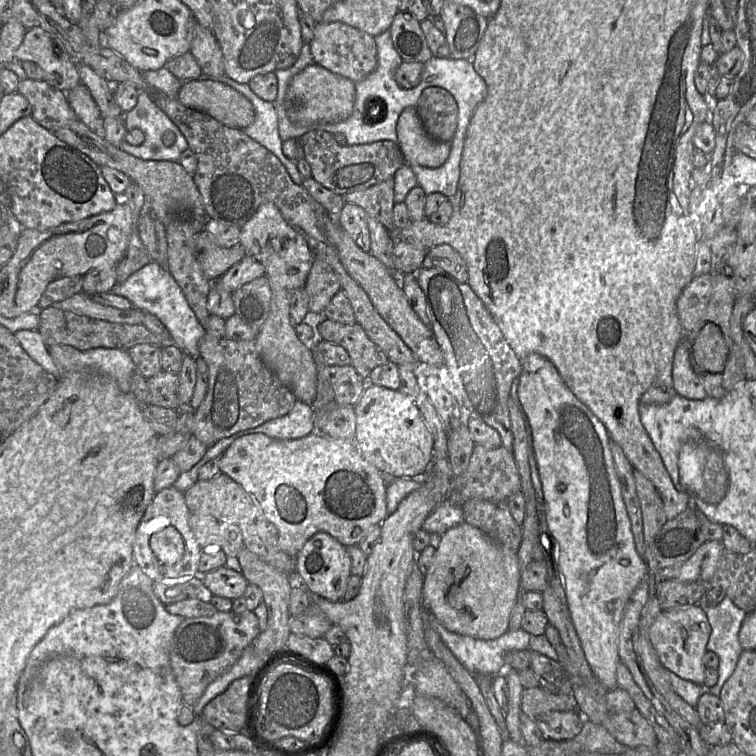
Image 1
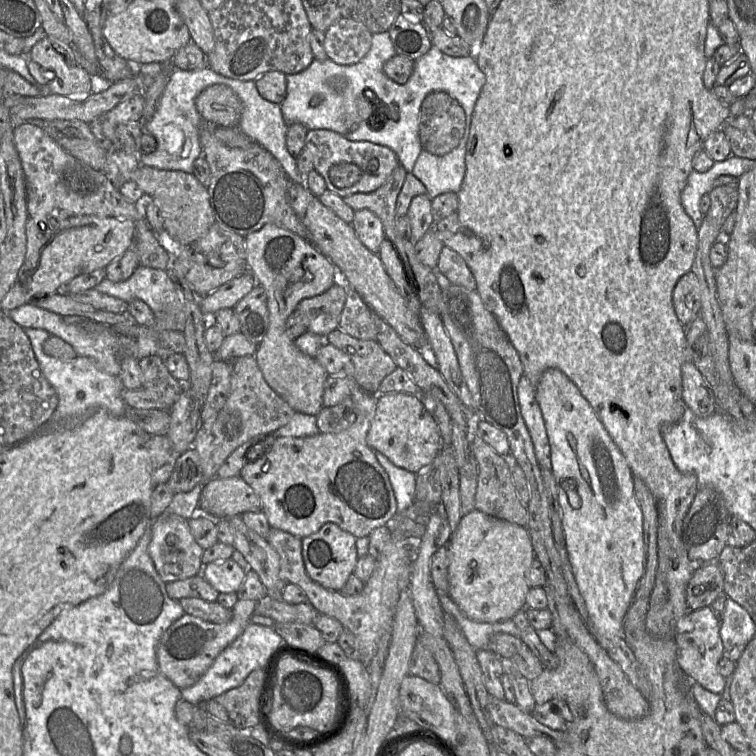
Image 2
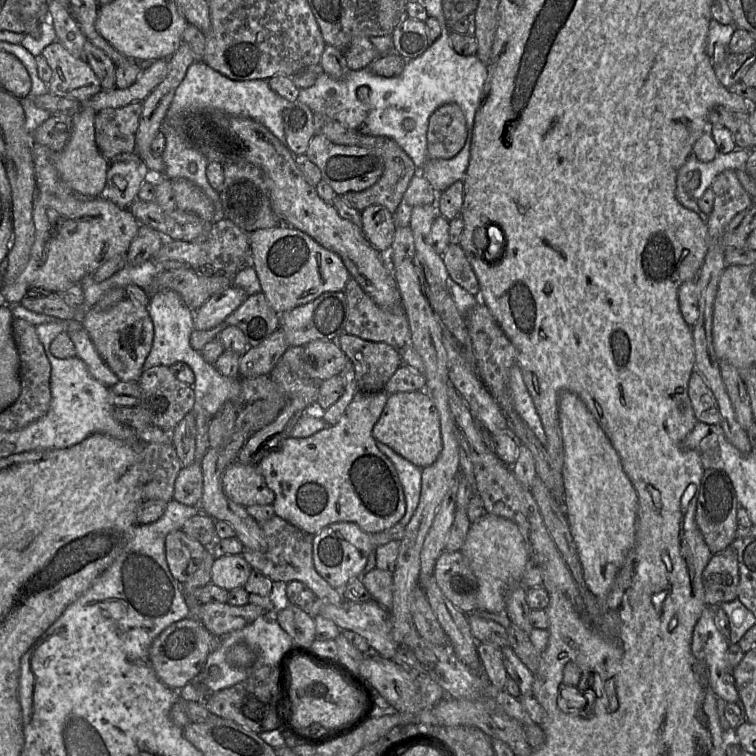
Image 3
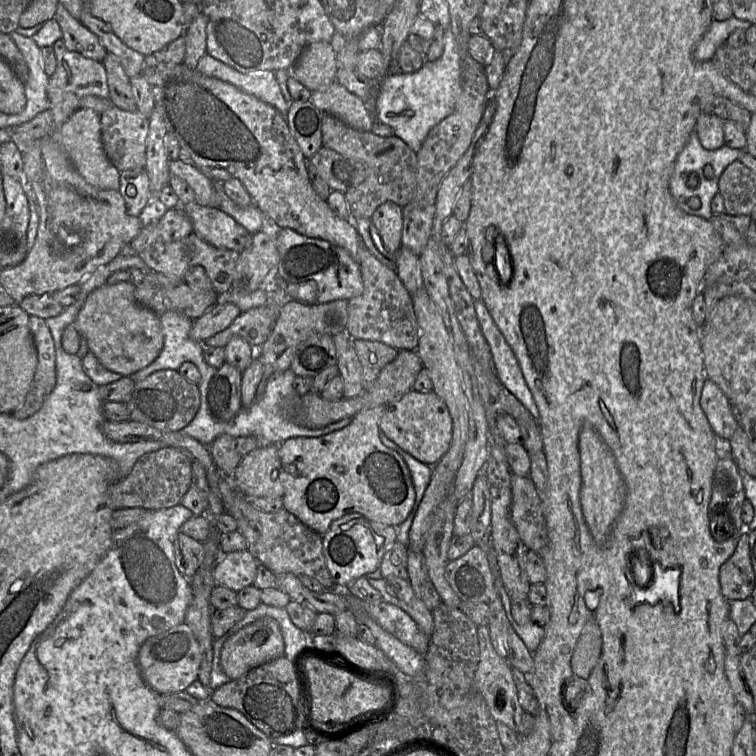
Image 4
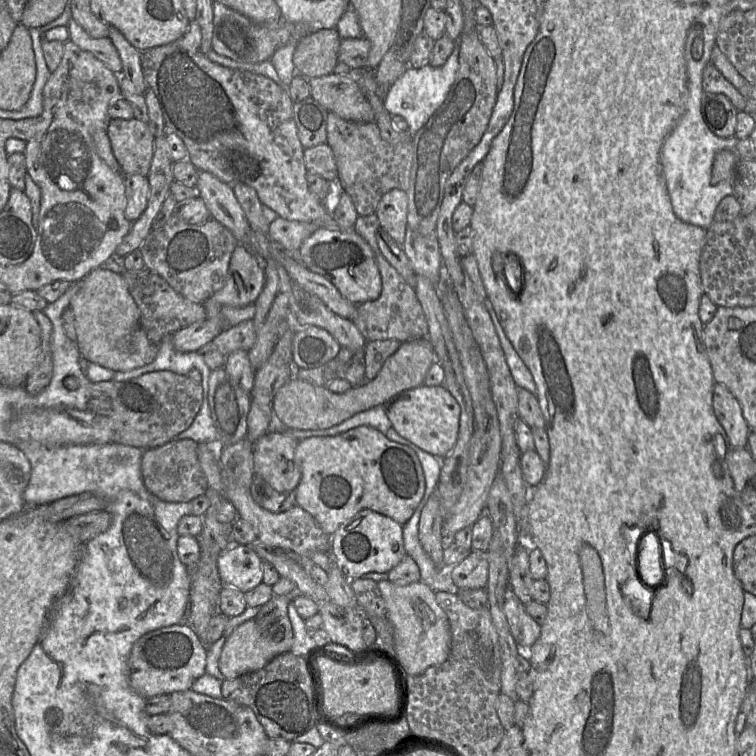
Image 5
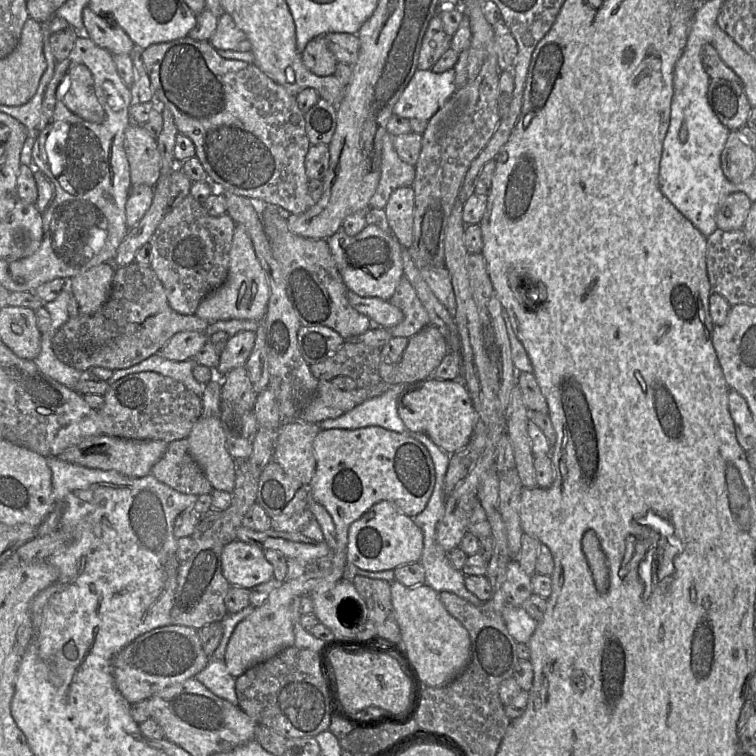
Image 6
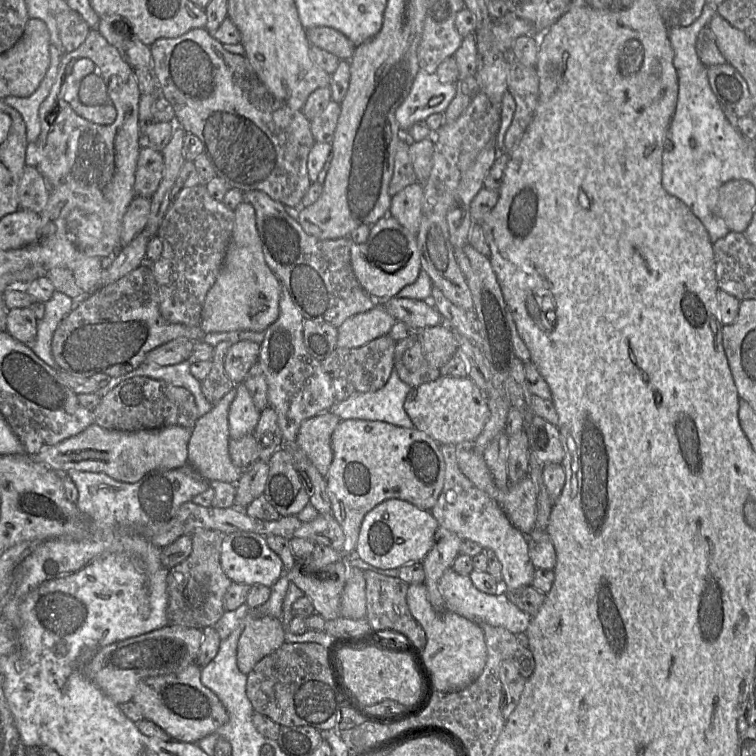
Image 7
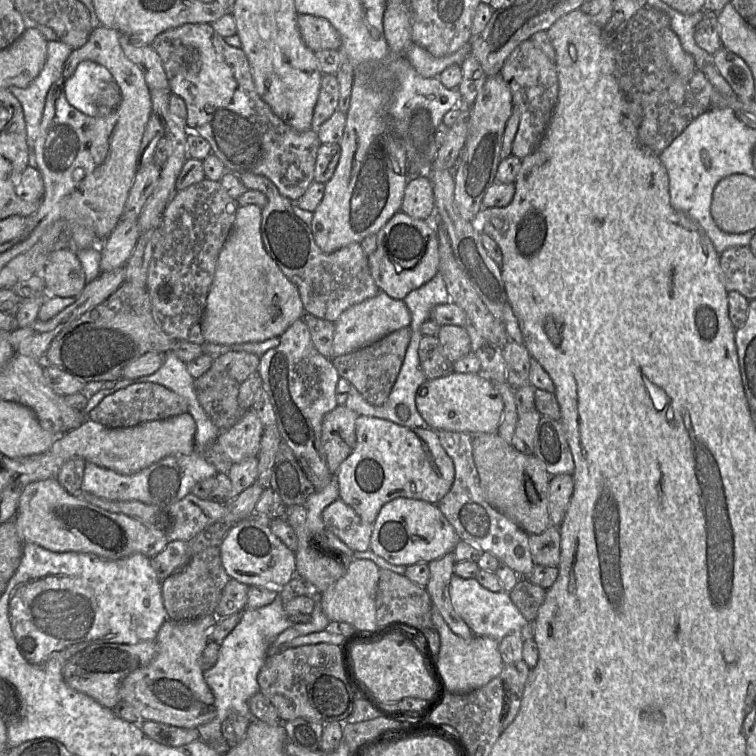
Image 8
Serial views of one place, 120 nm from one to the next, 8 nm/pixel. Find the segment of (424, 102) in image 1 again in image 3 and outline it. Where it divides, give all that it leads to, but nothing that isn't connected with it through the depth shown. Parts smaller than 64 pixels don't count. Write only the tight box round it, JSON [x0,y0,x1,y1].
[427,103,467,159]

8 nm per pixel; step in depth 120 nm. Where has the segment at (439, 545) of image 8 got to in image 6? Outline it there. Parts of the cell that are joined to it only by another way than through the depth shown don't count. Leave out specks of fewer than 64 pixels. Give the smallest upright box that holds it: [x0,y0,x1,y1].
[347,501,423,570]

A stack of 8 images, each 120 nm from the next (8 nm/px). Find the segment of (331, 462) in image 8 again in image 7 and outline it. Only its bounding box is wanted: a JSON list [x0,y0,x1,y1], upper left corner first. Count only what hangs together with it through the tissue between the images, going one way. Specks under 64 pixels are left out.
[296,411,341,477]

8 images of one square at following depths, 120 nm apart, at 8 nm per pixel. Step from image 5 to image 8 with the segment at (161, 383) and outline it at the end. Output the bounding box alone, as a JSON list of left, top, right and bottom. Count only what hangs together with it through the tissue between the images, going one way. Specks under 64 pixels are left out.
[88,382,188,428]

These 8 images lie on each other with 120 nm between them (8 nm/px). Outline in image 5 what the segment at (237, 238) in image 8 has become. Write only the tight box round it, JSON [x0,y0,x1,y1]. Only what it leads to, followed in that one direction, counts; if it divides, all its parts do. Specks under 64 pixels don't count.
[210,243,265,307]

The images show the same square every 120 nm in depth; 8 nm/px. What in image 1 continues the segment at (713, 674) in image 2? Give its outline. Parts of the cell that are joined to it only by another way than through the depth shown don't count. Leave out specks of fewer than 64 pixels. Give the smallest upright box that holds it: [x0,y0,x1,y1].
[649,604,710,685]

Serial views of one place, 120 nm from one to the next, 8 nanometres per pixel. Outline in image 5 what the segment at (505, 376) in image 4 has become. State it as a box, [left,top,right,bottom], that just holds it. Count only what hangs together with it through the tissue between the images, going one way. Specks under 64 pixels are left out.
[486,301,536,394]

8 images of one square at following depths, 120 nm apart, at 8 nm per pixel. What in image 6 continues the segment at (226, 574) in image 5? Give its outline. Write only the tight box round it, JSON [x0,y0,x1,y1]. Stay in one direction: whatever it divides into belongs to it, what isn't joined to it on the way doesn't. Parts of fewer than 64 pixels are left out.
[221,539,274,589]

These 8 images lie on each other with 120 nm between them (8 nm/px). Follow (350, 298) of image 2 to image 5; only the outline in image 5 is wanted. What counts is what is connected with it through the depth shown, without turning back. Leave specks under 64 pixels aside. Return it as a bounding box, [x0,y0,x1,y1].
[351,213,428,342]

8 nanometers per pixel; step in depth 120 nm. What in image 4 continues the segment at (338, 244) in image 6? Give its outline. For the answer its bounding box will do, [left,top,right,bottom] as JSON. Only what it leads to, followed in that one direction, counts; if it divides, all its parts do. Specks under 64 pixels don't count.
[275,228,363,303]

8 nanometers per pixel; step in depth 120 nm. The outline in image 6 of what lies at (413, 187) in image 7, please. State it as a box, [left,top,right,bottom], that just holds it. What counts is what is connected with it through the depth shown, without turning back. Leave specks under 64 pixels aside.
[384,186,414,249]

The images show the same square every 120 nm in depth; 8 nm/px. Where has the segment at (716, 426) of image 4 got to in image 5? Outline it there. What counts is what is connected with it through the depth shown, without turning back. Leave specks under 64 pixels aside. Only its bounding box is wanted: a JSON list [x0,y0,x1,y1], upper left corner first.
[713,382,751,448]

